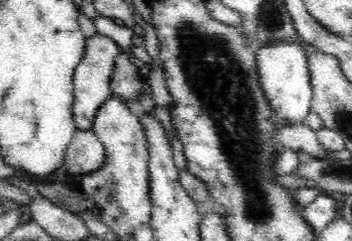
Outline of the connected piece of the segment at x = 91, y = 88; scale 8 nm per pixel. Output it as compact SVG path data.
M96 33L86 38L86 51L82 56L82 60L80 60L80 64L74 68L73 76L73 117L78 129L90 130L93 127L97 110L108 97L112 97L110 88L111 74L117 54L120 52L124 52L124 49L106 36Z

